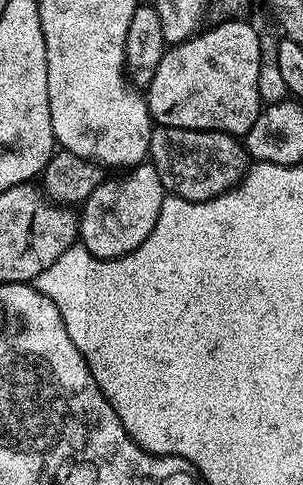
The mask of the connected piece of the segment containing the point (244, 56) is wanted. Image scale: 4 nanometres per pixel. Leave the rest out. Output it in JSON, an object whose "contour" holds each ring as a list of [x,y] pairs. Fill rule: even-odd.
{"contour":[[[225,19],[222,25],[214,29],[198,32],[181,41],[178,45],[169,45],[159,67],[155,67],[155,79],[147,87],[149,116],[157,125],[166,125],[176,129],[206,129],[244,135],[261,114],[263,102],[259,95],[259,63],[261,62],[261,33],[253,30],[241,19]]]}

